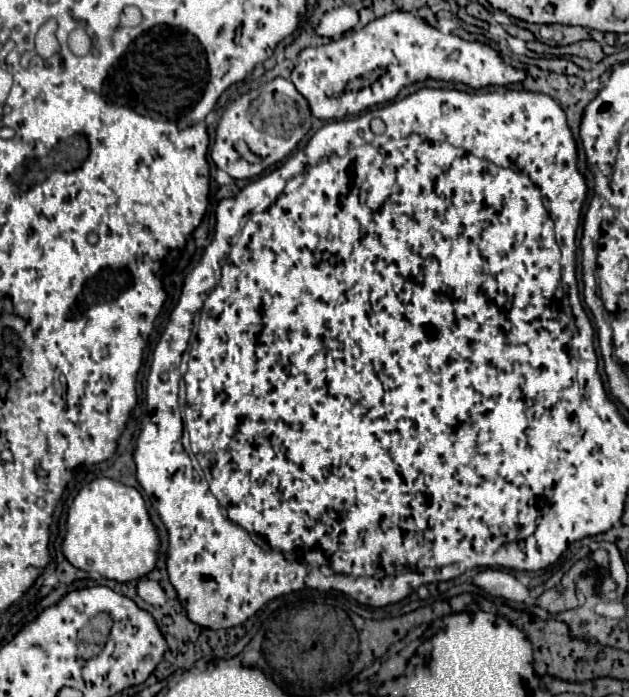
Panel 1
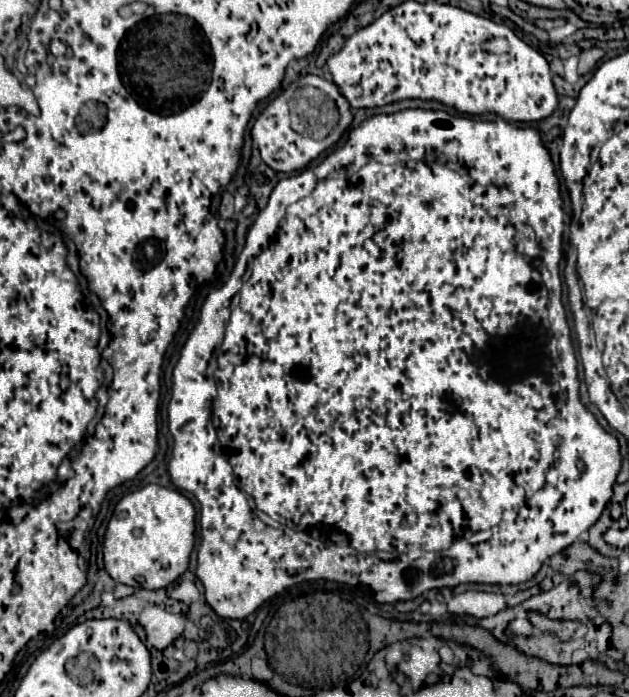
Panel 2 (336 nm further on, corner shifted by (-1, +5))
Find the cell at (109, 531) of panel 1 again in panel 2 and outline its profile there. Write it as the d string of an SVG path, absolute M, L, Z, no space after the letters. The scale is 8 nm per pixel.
M145 485L115 505L103 539L103 563L113 581L135 589L161 589L175 581L189 563L195 543L195 507L171 487Z

